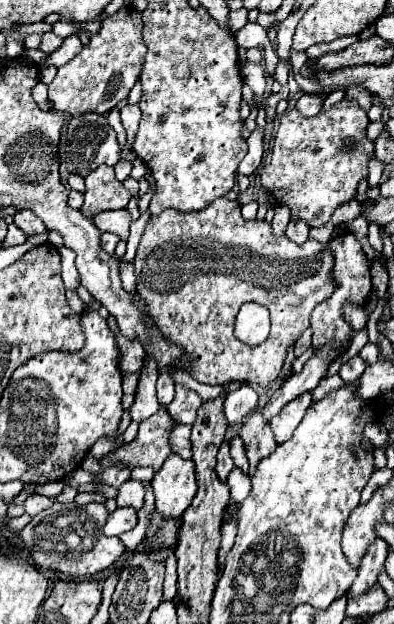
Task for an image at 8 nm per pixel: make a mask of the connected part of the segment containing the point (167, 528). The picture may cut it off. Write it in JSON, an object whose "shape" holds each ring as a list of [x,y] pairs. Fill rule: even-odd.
{"shape":[[[158,513],[152,517],[152,525],[146,531],[146,549],[160,549],[160,547],[172,547],[176,543],[180,519],[162,519]]]}

